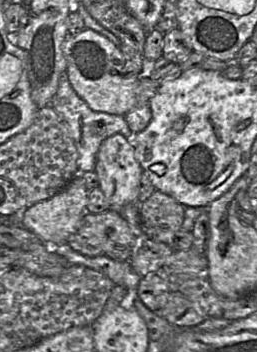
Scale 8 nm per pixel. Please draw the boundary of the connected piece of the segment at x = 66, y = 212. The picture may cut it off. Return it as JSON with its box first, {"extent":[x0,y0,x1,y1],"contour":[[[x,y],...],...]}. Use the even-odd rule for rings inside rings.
{"extent":[22,173,87,246],"contour":[[[78,173],[62,190],[53,197],[27,207],[22,214],[22,226],[52,246],[65,246],[68,238],[79,228],[86,211],[87,194],[84,179]]]}

